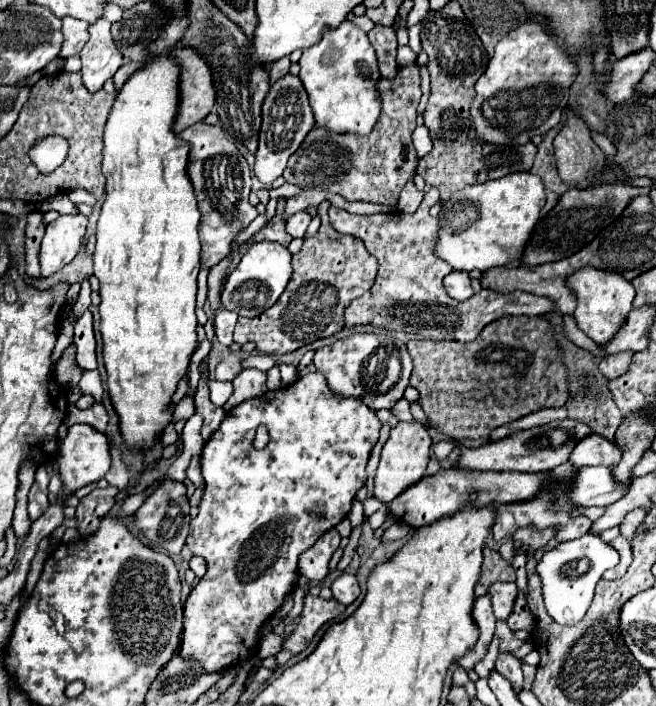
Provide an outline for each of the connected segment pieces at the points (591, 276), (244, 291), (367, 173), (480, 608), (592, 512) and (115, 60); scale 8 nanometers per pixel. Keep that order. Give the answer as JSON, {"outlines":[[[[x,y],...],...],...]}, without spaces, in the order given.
{"outlines":[[[[584,266],[566,278],[566,286],[576,294],[576,310],[574,310],[576,326],[596,344],[608,342],[622,328],[628,312],[632,310],[634,286],[616,272]]],[[[254,242],[248,252],[242,256],[238,268],[230,274],[226,282],[226,290],[222,292],[222,304],[236,312],[238,316],[248,316],[254,318],[256,314],[262,314],[266,308],[274,306],[274,302],[280,298],[284,292],[290,276],[292,276],[292,254],[288,248],[284,248],[278,242]]],[[[416,64],[398,66],[396,78],[382,78],[376,84],[376,90],[382,100],[382,112],[372,134],[356,138],[356,134],[328,134],[328,130],[314,126],[304,144],[288,160],[284,170],[286,182],[304,190],[328,190],[346,200],[390,206],[398,202],[400,190],[414,176],[418,164],[416,150],[412,146],[412,132],[416,128],[416,106],[420,102],[420,68]]],[[[488,594],[480,596],[480,598],[474,602],[472,620],[476,622],[476,626],[478,626],[478,630],[480,630],[478,642],[476,642],[476,646],[472,648],[472,652],[468,652],[468,654],[464,654],[464,658],[458,658],[458,660],[456,660],[456,664],[458,664],[458,666],[464,666],[466,670],[474,668],[474,664],[484,658],[484,654],[486,654],[486,650],[488,650],[488,644],[490,644],[490,640],[492,640],[492,636],[494,636],[496,618],[494,618],[492,602],[490,602]]],[[[579,507],[577,509],[575,509],[572,512],[573,516],[577,516],[578,514],[583,514],[585,516],[588,516],[588,518],[592,521],[595,522],[598,518],[600,518],[604,512],[605,512],[606,508],[605,507]]],[[[98,20],[88,28],[88,32],[90,32],[90,40],[80,52],[80,60],[82,60],[80,74],[86,90],[96,92],[102,90],[104,82],[110,80],[124,62],[120,50],[112,42],[108,20]]]]}

